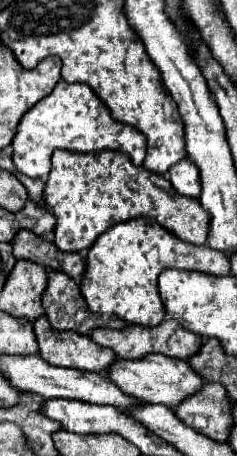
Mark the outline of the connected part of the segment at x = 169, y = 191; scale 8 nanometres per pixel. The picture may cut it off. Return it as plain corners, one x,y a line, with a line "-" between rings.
56,150
52,154
52,170
44,188
44,206
56,216
54,244
62,252
88,250
88,246
110,226
140,216
156,220
184,242
204,244
206,222
210,222
198,200
180,196
164,176
134,166
128,154
116,150
90,154

